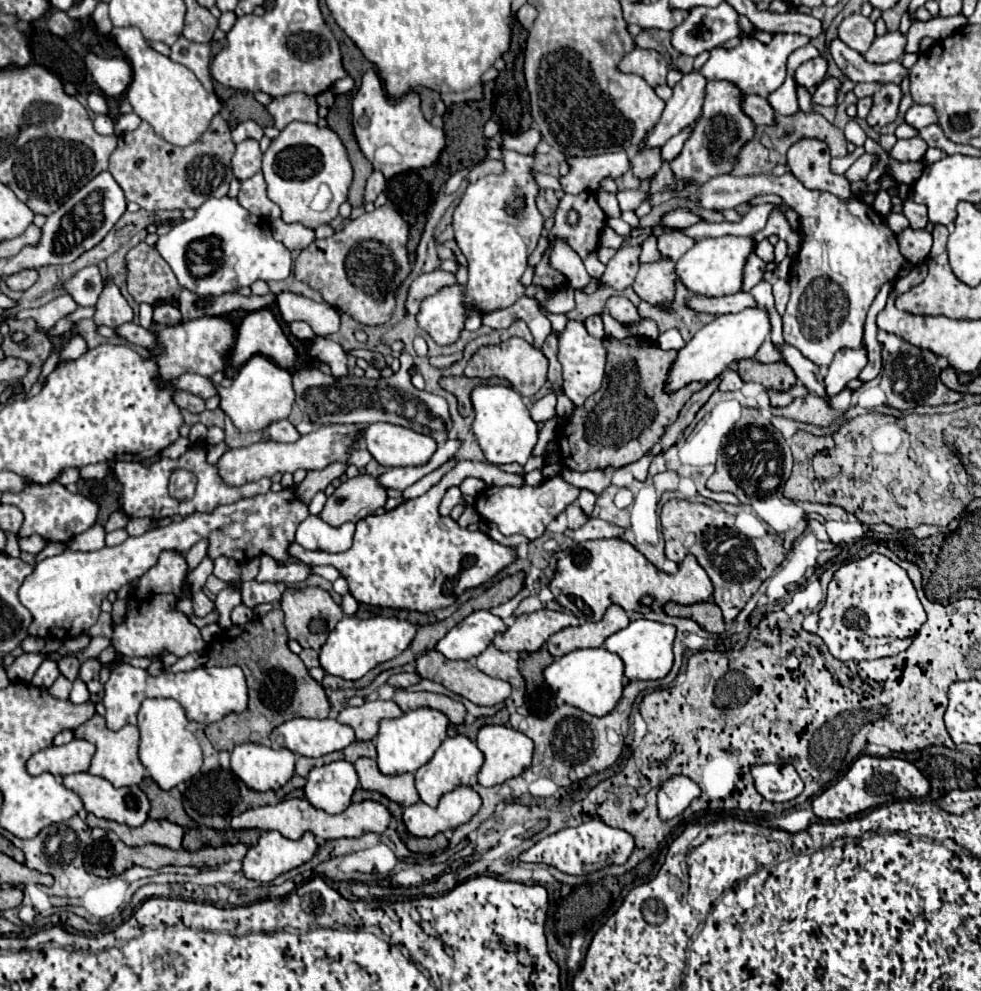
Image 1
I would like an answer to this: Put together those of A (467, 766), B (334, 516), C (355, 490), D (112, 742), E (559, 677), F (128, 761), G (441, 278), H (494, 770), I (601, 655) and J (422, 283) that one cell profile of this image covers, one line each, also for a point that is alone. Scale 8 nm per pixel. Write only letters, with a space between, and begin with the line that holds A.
A
B C
D F
E I
G J
H

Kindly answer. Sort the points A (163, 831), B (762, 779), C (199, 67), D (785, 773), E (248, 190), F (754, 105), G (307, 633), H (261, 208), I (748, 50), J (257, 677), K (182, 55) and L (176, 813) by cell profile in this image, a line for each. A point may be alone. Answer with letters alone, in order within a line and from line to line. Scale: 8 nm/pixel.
A
B D
C K
E H
F
G
I
J
L

